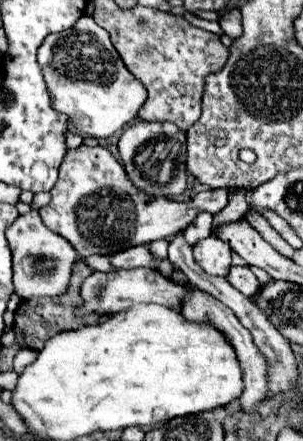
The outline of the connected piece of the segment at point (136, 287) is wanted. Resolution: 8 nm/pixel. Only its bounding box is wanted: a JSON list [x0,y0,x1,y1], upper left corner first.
[79,269,187,315]

